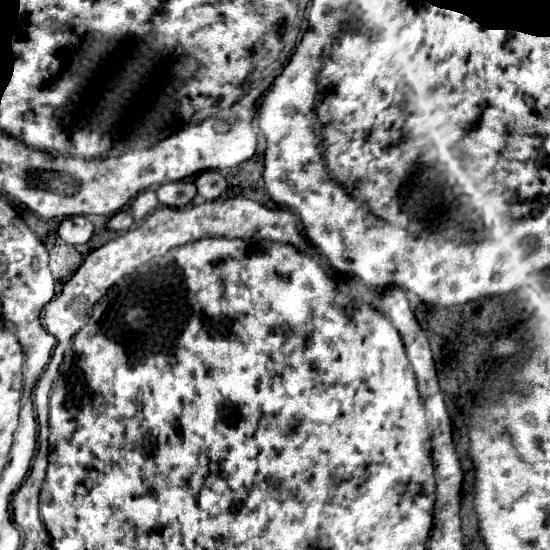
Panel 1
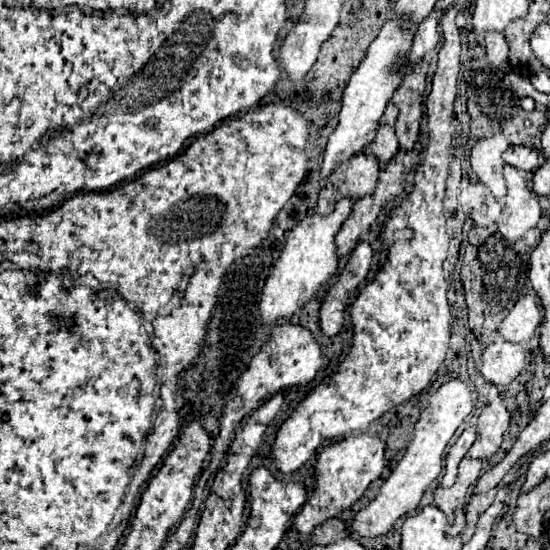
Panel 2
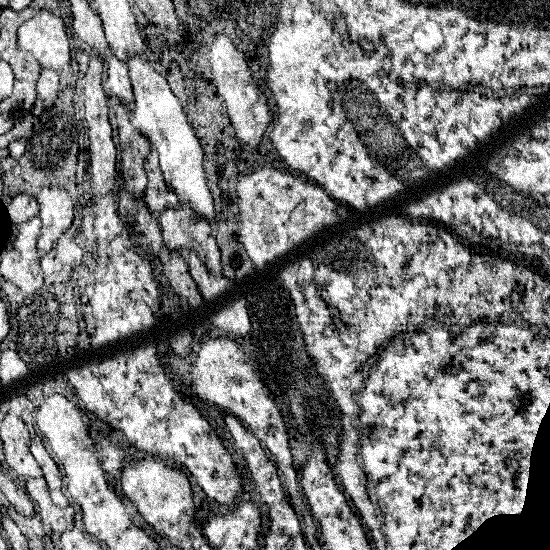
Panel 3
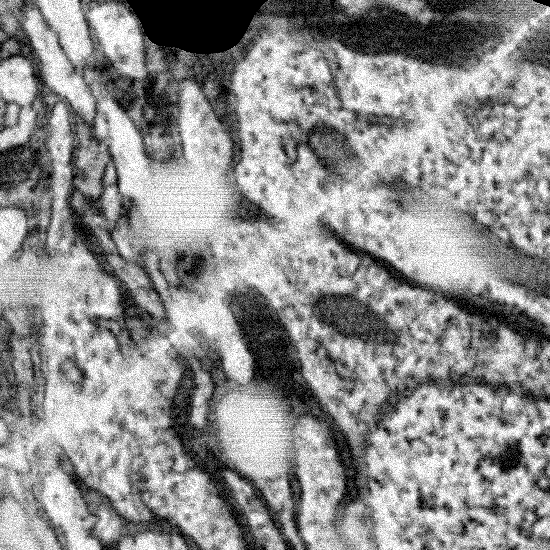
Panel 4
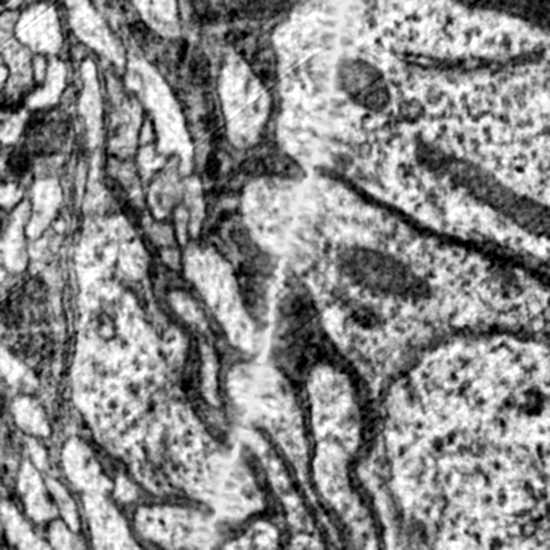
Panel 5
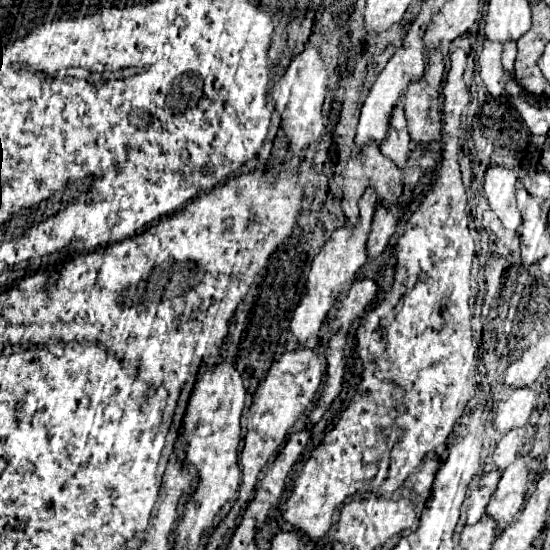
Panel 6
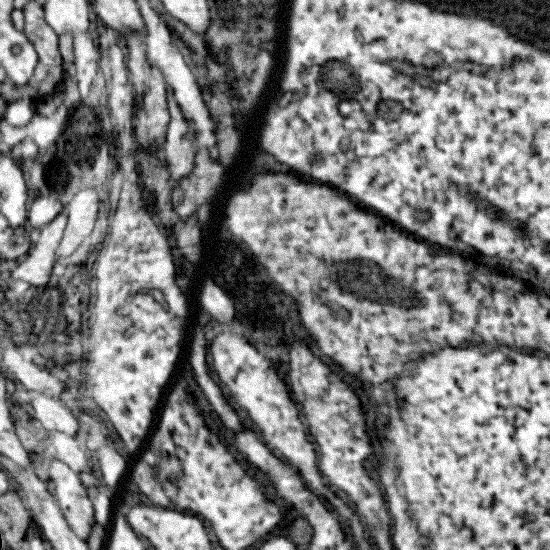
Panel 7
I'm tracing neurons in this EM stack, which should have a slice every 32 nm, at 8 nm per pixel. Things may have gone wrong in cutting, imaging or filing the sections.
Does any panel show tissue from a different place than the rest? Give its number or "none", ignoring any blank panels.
1

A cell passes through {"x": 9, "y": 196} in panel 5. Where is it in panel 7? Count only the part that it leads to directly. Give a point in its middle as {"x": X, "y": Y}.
{"x": 42, "y": 212}

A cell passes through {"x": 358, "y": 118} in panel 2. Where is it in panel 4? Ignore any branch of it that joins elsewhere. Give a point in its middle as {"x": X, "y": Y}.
{"x": 112, "y": 126}

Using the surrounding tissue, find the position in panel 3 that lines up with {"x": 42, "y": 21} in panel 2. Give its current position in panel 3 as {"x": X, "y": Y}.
{"x": 510, "y": 105}

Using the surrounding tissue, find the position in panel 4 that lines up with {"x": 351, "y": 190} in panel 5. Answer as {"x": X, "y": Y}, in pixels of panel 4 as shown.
{"x": 333, "y": 238}

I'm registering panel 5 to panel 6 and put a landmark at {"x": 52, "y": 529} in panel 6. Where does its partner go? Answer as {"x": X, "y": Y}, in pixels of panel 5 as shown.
{"x": 499, "y": 520}

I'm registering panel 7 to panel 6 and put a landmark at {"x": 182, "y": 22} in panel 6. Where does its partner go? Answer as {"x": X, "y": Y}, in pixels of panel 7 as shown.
{"x": 340, "y": 9}

